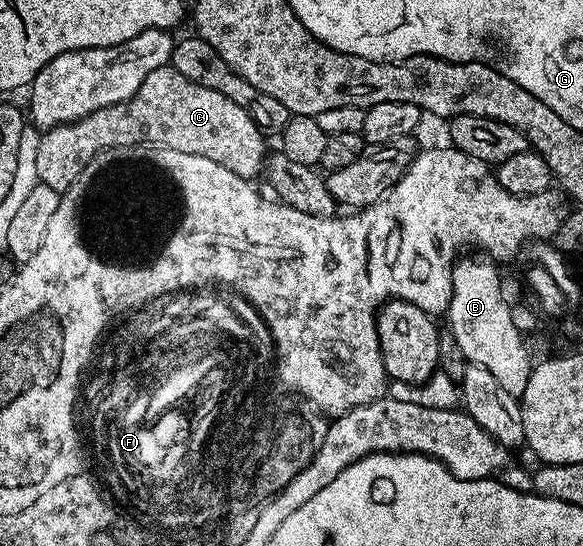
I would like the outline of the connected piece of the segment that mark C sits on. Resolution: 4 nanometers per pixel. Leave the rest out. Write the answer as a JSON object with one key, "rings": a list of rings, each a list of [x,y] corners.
{"rings":[[[170,65],[161,69],[153,69],[145,81],[141,81],[141,89],[128,103],[109,105],[105,109],[97,109],[89,113],[85,118],[75,123],[60,123],[58,127],[50,128],[40,134],[37,145],[37,177],[39,182],[49,185],[49,189],[60,193],[67,191],[69,185],[93,161],[95,155],[102,151],[108,151],[114,147],[142,147],[154,145],[157,147],[168,147],[177,149],[181,153],[197,153],[209,157],[209,161],[217,161],[217,165],[225,165],[233,173],[242,175],[244,179],[254,180],[255,174],[262,172],[265,160],[269,154],[269,148],[263,144],[264,132],[259,126],[225,93],[217,93],[213,89],[205,89],[200,83],[189,81],[181,77]]]}

